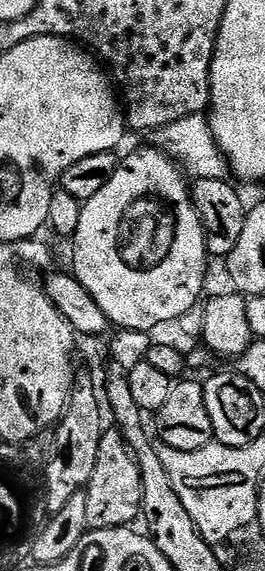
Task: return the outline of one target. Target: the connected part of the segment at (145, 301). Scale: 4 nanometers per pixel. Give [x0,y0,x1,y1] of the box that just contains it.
[70,148,210,331]

